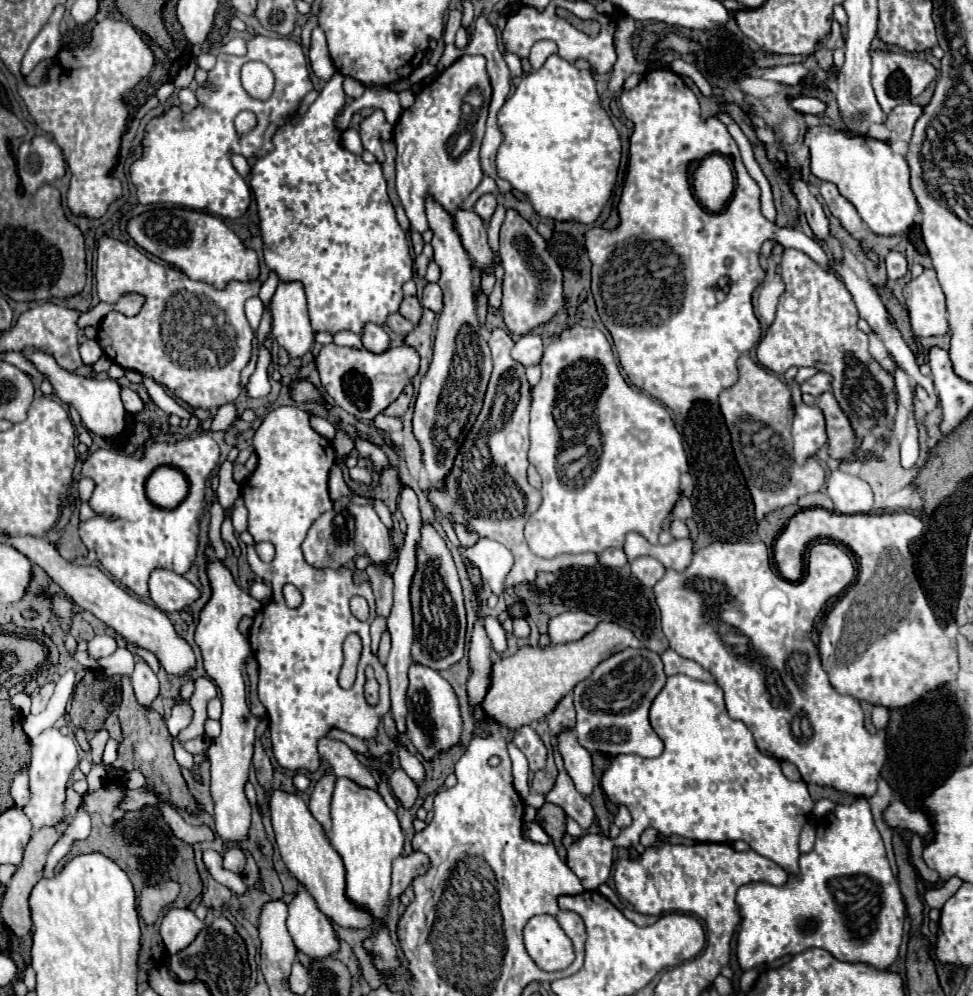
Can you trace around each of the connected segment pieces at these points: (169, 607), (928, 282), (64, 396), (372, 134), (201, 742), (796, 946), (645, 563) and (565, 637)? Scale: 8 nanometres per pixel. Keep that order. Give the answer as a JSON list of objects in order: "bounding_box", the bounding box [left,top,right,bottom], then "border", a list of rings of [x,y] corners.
[{"bounding_box":[148,569,198,613],"border":[[[154,569],[148,579],[150,599],[166,613],[182,611],[198,599],[198,589],[182,575],[168,569]]]},{"bounding_box":[904,269,948,337],"border":[[[924,269],[920,277],[910,279],[904,287],[904,299],[916,337],[948,333],[948,313],[942,307],[942,287],[934,269]]]},{"bounding_box":[24,349,126,437],"border":[[[24,349],[24,355],[42,371],[48,375],[48,381],[52,383],[56,395],[66,403],[66,405],[72,405],[80,417],[82,417],[82,423],[86,425],[86,429],[90,433],[96,433],[100,437],[118,437],[124,427],[126,427],[126,411],[124,411],[124,405],[122,405],[122,399],[120,399],[120,385],[114,381],[114,379],[90,379],[90,377],[78,377],[70,371],[64,371],[56,365],[56,361],[42,353],[42,351],[34,351],[34,349]]]},{"bounding_box":[360,109,392,163],"border":[[[376,109],[370,117],[366,117],[366,121],[360,123],[360,137],[364,143],[364,149],[374,153],[378,163],[384,163],[384,151],[382,151],[382,143],[392,139],[392,125],[384,119],[384,113],[380,109]]]},{"bounding_box":[186,735,210,755],"border":[[[200,735],[200,737],[194,737],[194,739],[190,739],[190,741],[186,741],[188,743],[188,751],[192,753],[192,755],[200,755],[200,753],[206,753],[208,751],[208,747],[210,747],[210,739],[206,737],[206,735]]]},{"bounding_box":[736,799,906,971],"border":[[[858,799],[852,805],[838,805],[832,813],[822,817],[816,831],[814,849],[800,855],[798,877],[790,877],[780,887],[760,881],[746,883],[738,889],[736,903],[742,915],[736,937],[736,957],[742,971],[770,963],[784,955],[804,953],[810,947],[828,949],[840,961],[864,961],[876,969],[888,969],[898,957],[906,905],[892,875],[882,837],[874,825],[866,799]]]},{"bounding_box":[630,557,664,587],"border":[[[638,557],[630,563],[632,575],[646,587],[654,587],[664,577],[664,565],[656,561],[654,557]]]},{"bounding_box":[548,611,598,645],"border":[[[570,611],[570,613],[556,615],[548,623],[550,643],[560,645],[560,643],[578,641],[580,637],[584,637],[584,633],[592,631],[596,623],[598,623],[598,617],[592,617],[586,611]]]}]

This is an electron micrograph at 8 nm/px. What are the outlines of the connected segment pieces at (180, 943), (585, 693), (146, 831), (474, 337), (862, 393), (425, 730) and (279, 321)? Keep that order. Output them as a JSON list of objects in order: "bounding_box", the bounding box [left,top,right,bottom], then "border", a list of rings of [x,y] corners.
[{"bounding_box":[160,907,204,953],"border":[[[172,907],[164,913],[160,923],[160,935],[168,953],[178,953],[186,949],[196,935],[204,929],[204,921],[200,921],[194,911]]]},{"bounding_box":[574,649,666,757],"border":[[[624,649],[620,653],[614,653],[612,657],[604,659],[588,679],[580,681],[574,687],[574,705],[576,705],[576,735],[578,743],[588,749],[590,753],[602,751],[606,755],[620,755],[620,753],[636,753],[640,757],[658,757],[664,751],[662,739],[656,735],[648,721],[648,711],[656,695],[666,685],[666,673],[664,665],[660,661],[660,655],[650,649]]]},{"bounding_box":[58,805,202,907],"border":[[[146,805],[140,811],[128,811],[116,825],[104,825],[98,815],[92,815],[90,837],[74,843],[70,855],[58,863],[58,871],[62,869],[62,865],[68,859],[72,859],[80,853],[92,853],[92,851],[100,851],[106,857],[110,857],[112,861],[116,861],[128,873],[128,877],[134,885],[134,891],[138,895],[150,883],[176,881],[180,885],[180,895],[178,895],[176,903],[184,903],[184,907],[188,907],[190,901],[202,893],[202,879],[200,879],[196,863],[194,863],[192,847],[172,833],[172,829],[164,821],[164,817],[156,805]]]},{"bounding_box":[414,195,492,487],"border":[[[426,195],[426,217],[432,229],[434,261],[438,263],[442,277],[438,285],[444,291],[444,309],[438,315],[438,329],[434,341],[434,357],[426,377],[422,379],[416,407],[414,407],[414,435],[422,445],[422,459],[434,487],[444,485],[444,477],[452,467],[452,461],[472,429],[484,401],[488,379],[492,373],[492,357],[486,335],[474,313],[472,273],[470,259],[454,227],[454,217],[432,195]]]},{"bounding_box":[756,249,898,443],"border":[[[784,249],[782,261],[780,261],[780,277],[786,285],[786,291],[780,297],[778,311],[774,323],[768,327],[768,331],[762,335],[756,347],[756,359],[766,369],[782,375],[790,367],[816,367],[822,373],[828,373],[832,377],[830,389],[848,417],[854,435],[858,439],[864,439],[866,435],[872,435],[878,443],[886,441],[886,435],[894,429],[896,413],[898,413],[898,401],[896,401],[896,389],[894,389],[894,377],[890,371],[886,371],[868,351],[868,335],[862,333],[856,327],[858,321],[858,309],[856,303],[846,289],[844,281],[822,269],[816,261],[812,261],[806,253],[798,249]]]},{"bounding_box":[406,663,462,757],"border":[[[412,663],[408,669],[408,691],[406,691],[406,733],[412,745],[426,757],[434,757],[436,753],[456,745],[462,733],[462,717],[458,709],[458,699],[446,679],[440,677],[438,671],[428,669],[420,663]]]},{"bounding_box":[272,281,314,357],"border":[[[280,281],[272,297],[272,335],[292,357],[302,357],[314,343],[306,295],[300,281]]]}]

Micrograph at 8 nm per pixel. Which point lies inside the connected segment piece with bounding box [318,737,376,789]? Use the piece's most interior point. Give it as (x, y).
(339, 755)

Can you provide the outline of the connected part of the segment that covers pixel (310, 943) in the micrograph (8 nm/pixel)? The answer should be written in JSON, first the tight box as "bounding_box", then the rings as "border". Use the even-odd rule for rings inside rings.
{"bounding_box":[286,883,340,959],"border":[[[298,883],[288,903],[286,925],[298,951],[306,953],[310,959],[326,959],[340,951],[340,941],[330,919],[318,909],[314,897],[302,883]]]}

